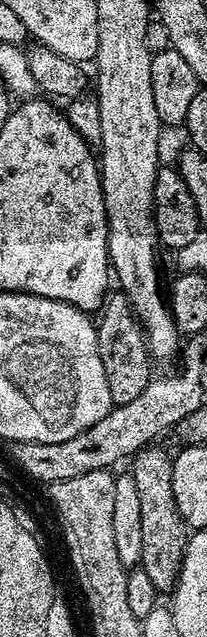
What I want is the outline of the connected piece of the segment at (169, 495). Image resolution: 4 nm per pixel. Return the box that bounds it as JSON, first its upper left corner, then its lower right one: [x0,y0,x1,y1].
[130,447,190,594]

